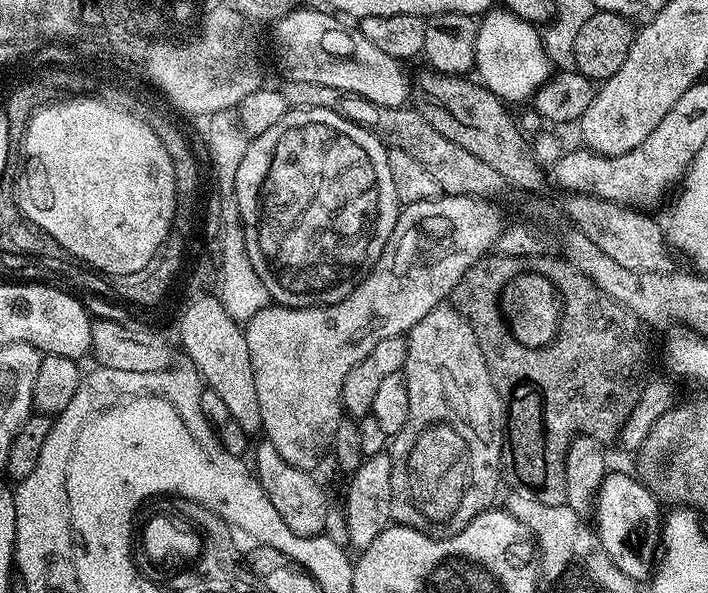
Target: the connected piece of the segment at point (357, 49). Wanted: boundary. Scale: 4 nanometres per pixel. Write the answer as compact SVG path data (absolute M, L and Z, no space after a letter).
M297 6L292 12L275 21L276 56L280 59L280 68L285 72L285 77L288 80L321 84L343 92L351 92L353 96L366 98L380 108L382 106L405 107L410 100L410 84L408 88L408 76L404 73L405 65L390 54L386 54L386 50L378 50L378 46L374 46L374 42L370 42L370 38L366 38L359 30L347 32L346 29L340 28L339 22L335 20L337 17L331 11L323 11Z

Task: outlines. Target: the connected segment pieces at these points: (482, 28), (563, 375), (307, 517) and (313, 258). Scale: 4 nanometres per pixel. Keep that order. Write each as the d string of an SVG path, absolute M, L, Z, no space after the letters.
M498 8L486 12L477 25L475 73L483 87L505 103L529 101L551 75L552 63L545 52L543 35L535 28L513 11Z
M489 254L479 260L458 282L455 292L450 300L457 310L470 322L474 334L478 338L478 346L482 346L482 354L486 358L486 366L490 370L490 378L494 386L504 397L506 405L506 455L502 461L502 476L512 487L511 491L522 498L534 498L543 502L545 506L558 506L566 504L566 450L573 437L579 434L593 436L601 442L615 441L619 435L621 426L634 410L635 404L640 399L640 391L646 383L644 376L644 363L648 356L644 353L644 340L640 337L642 324L628 308L618 303L608 293L604 293L594 282L582 272L575 263L567 264L564 260L555 260L555 255L546 256L501 256Z
M267 438L261 439L261 444L256 448L256 464L254 463L256 478L262 490L266 490L266 498L274 505L274 510L282 514L282 522L294 530L294 534L303 536L318 536L325 531L328 524L328 500L320 489L320 484L315 480L312 472L298 470L298 466L290 466L278 450Z
M292 108L282 118L282 122L278 122L278 126L270 126L270 130L266 130L261 136L251 137L246 154L238 166L238 174L234 178L234 190L240 211L240 224L244 227L248 257L258 278L262 278L262 282L269 290L275 289L276 272L285 272L288 276L292 276L296 272L298 283L312 284L316 280L316 284L320 288L328 288L331 284L338 283L340 276L344 280L353 279L352 281L367 276L378 262L378 258L398 222L402 207L398 194L394 194L394 182L390 178L388 149L384 147L383 142L367 128L350 122L339 112L321 108Z

